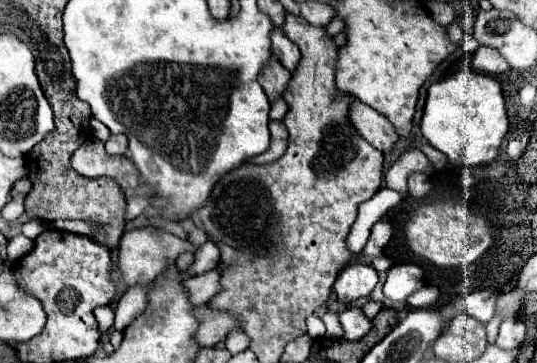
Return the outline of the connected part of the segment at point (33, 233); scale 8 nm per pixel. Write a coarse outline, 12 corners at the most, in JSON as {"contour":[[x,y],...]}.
{"contour":[[33,219],[23,225],[23,235],[29,239],[41,235],[47,225]]}

